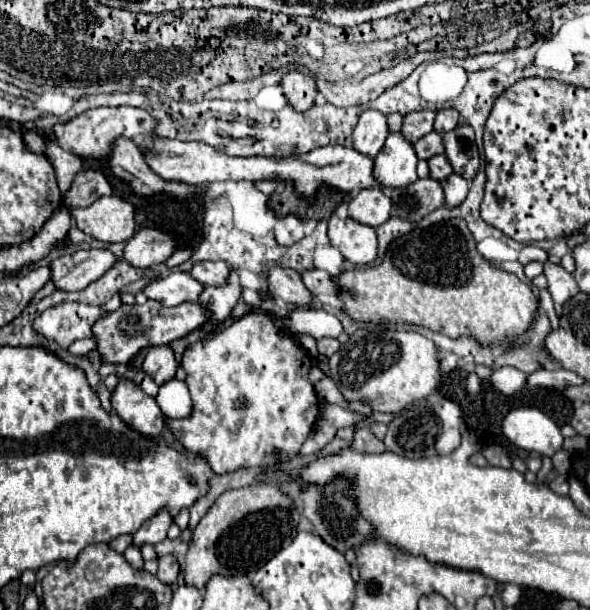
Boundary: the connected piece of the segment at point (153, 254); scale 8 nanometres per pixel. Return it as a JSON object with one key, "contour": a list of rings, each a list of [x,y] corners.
{"contour":[[[144,227],[132,239],[126,241],[122,259],[138,269],[148,269],[164,263],[176,249],[176,239],[158,231]]]}

